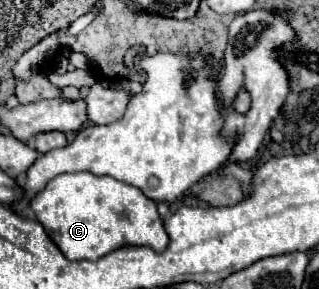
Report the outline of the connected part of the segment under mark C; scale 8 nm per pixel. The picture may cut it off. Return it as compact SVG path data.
M91 172L59 174L31 200L31 210L69 260L97 260L125 246L149 246L155 252L163 252L169 244L157 204L143 196L141 188L111 176L95 176Z

